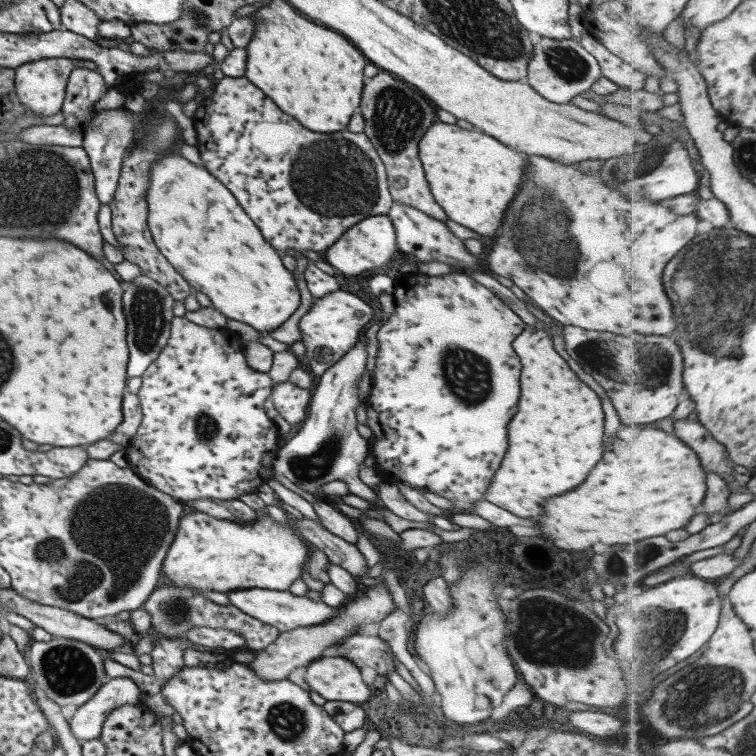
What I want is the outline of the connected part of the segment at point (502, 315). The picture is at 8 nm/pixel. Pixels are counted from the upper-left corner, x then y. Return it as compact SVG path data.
M403 273L394 279L392 295L395 302L393 314L377 330L377 356L375 357L373 377L371 377L371 390L365 400L366 426L371 430L368 440L369 454L373 457L375 472L381 475L381 481L399 481L409 483L411 486L422 488L425 492L432 492L437 496L443 496L452 501L453 506L446 512L447 515L454 512L472 512L472 504L483 498L483 492L487 484L491 482L493 472L497 470L503 452L507 448L507 422L515 414L515 404L519 398L519 360L515 352L511 350L513 338L519 336L519 332L525 326L524 322L503 304L499 302L489 290L485 290L481 284L473 282L465 274L445 274L445 276L421 276L421 273Z

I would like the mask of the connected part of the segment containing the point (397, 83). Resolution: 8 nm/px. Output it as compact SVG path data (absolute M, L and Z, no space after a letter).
M379 70L376 75L365 80L359 104L361 116L365 120L362 132L370 139L383 163L392 200L412 206L443 223L446 214L435 199L431 198L427 182L423 178L421 162L417 160L417 142L435 120L435 112L419 89L383 72L385 71Z

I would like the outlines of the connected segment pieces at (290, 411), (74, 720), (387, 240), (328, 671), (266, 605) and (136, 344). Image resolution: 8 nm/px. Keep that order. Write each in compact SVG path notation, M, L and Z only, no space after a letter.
M285 381L272 386L269 398L279 416L293 426L306 417L305 408L309 405L310 397L309 390Z
M111 678L102 684L87 702L67 711L68 727L79 743L97 738L105 717L118 706L135 706L140 702L140 689L133 679Z
M385 215L364 218L350 226L321 254L322 259L345 276L361 274L363 270L385 268L396 251L396 236L391 219Z
M343 657L317 658L295 677L303 686L307 684L307 690L309 686L325 700L359 704L370 697L359 669Z
M241 589L226 592L230 605L249 617L256 618L266 625L273 625L280 632L297 627L313 626L337 616L338 608L329 607L323 601L314 601L307 596L293 596L289 590Z
M142 274L134 277L133 281L121 281L120 286L123 286L121 302L127 322L127 348L129 348L127 378L141 377L147 366L158 358L159 352L169 340L170 322L174 317L171 308L175 302L158 282Z

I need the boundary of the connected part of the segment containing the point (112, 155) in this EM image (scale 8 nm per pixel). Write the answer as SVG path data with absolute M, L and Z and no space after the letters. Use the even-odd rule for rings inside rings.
M115 109L99 111L83 130L80 147L88 156L90 169L94 176L94 191L101 204L108 204L112 201L125 150L131 149L134 142L131 126L133 126L132 116L121 109Z

